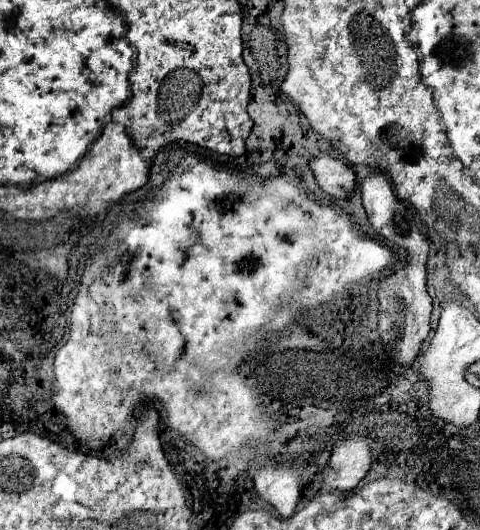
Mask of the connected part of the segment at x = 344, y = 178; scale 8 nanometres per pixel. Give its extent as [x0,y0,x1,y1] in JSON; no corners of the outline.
[309,151,355,197]

